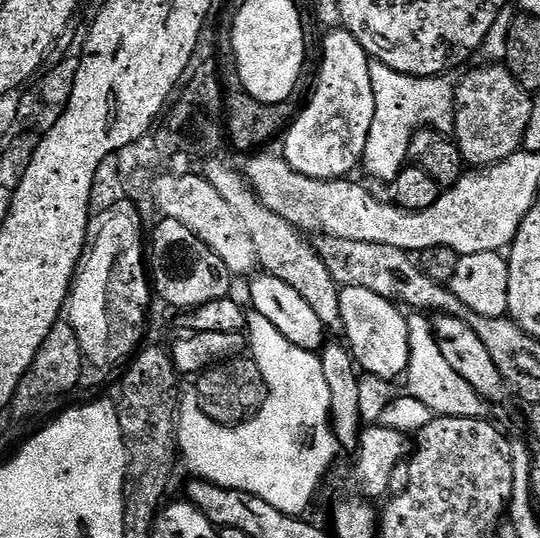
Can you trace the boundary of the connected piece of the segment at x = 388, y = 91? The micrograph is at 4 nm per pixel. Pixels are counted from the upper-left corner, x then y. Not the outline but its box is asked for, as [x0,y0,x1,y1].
[362,60,456,184]

